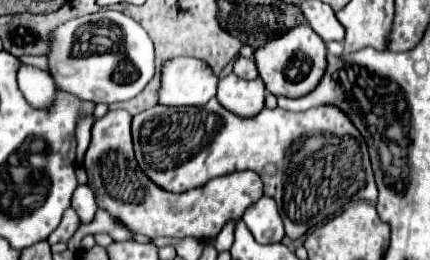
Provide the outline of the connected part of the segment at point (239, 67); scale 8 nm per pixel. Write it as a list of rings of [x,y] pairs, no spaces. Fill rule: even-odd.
[[[237,56],[235,64],[233,64],[233,72],[239,76],[239,78],[247,78],[247,80],[253,80],[257,78],[257,66],[255,66],[255,60],[249,60],[249,58],[243,58],[243,56]]]

